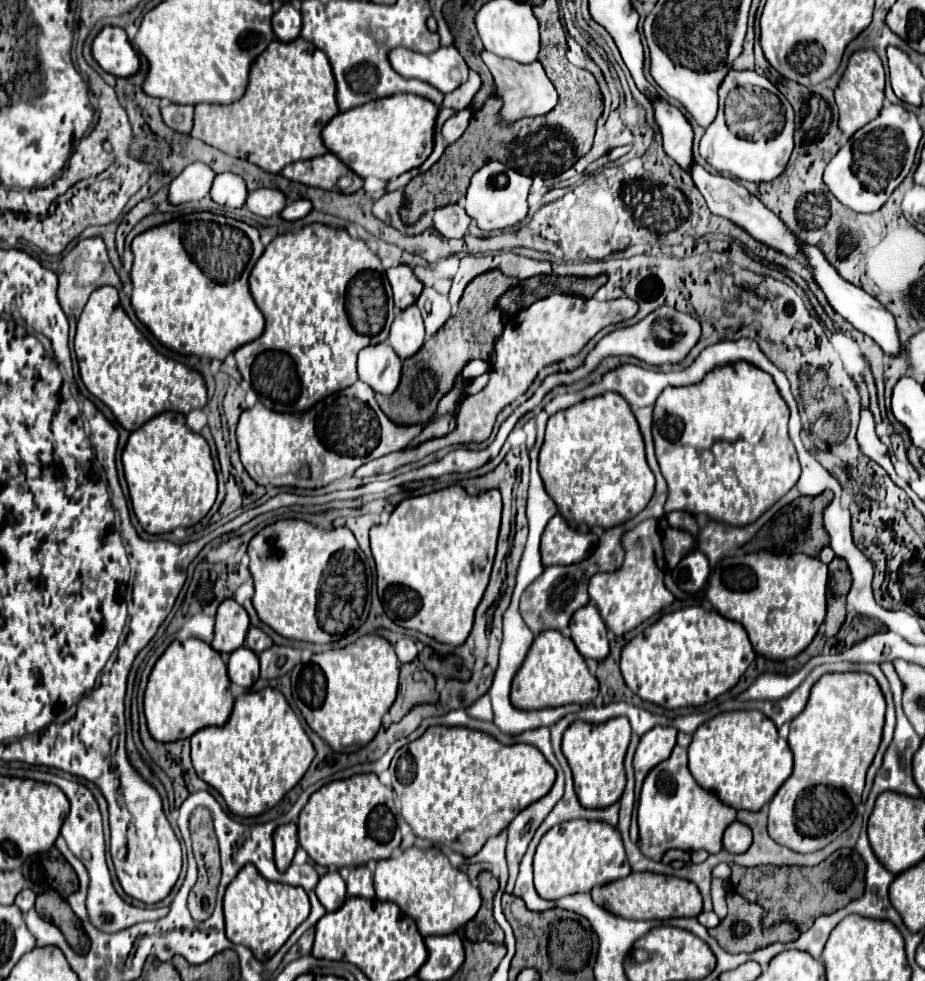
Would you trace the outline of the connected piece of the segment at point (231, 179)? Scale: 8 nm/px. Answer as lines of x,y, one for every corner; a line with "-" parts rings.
224,172
224,174
214,176
214,184
212,184
208,196
220,206
242,208
246,196
248,196
248,190
246,190
244,180
238,174

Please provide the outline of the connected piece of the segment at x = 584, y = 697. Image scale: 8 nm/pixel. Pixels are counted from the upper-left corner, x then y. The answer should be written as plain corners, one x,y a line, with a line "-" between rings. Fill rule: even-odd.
542,632
536,636
534,644
528,650
524,664
512,682
510,700
514,708
520,710
542,710
564,704
580,704
588,706
598,696
598,680
588,672
586,660
576,650
574,642
560,632

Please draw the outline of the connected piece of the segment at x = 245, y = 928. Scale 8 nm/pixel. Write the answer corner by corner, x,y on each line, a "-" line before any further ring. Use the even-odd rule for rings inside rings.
246,864
238,876
228,884
224,896
224,928
232,944
242,944
252,950
254,958
266,962
278,948
288,940
288,936
308,918
310,902
300,886
288,886
270,882
260,876
254,864

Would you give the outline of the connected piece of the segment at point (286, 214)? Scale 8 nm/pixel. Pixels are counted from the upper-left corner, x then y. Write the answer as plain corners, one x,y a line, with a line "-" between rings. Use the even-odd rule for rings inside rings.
296,200
296,202
288,204
288,206
280,212
280,218
282,218
282,220
288,220
288,222
294,222
294,220
304,218
310,210
312,210
312,204
310,204
308,200

